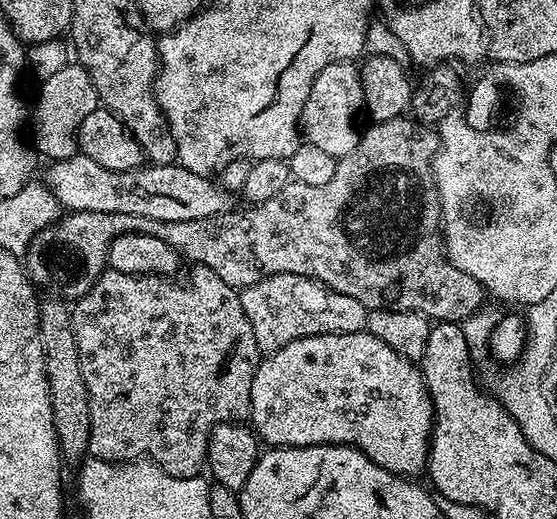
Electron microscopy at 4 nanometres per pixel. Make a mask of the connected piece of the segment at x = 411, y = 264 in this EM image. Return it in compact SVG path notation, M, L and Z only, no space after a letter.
M401 117L399 119L382 121L381 123L372 123L369 128L368 132L365 130L363 134L361 134L360 140L354 145L354 149L350 149L350 153L339 156L334 177L327 185L302 185L295 181L289 181L286 185L286 189L282 189L282 193L278 193L278 197L270 197L270 201L266 201L265 203L245 206L243 208L245 211L233 209L221 215L206 217L205 219L195 219L194 221L166 221L165 223L162 221L154 221L150 217L134 217L126 213L74 211L61 214L60 218L57 219L55 223L51 223L46 229L39 231L30 241L26 252L26 270L28 277L37 288L43 289L43 287L45 287L48 291L57 291L55 294L59 296L61 300L78 300L95 285L98 281L98 277L108 267L108 250L112 242L120 235L127 235L129 231L139 231L141 235L153 235L162 241L173 244L185 260L193 259L191 261L193 264L208 267L214 273L218 273L218 277L222 277L222 281L226 281L231 287L237 289L248 287L250 284L256 283L260 279L265 279L267 275L290 273L291 275L301 275L307 279L314 279L317 283L323 283L324 286L329 287L331 291L336 291L339 295L348 295L354 301L358 301L362 306L369 309L379 309L381 311L417 311L418 313L427 315L429 320L432 321L466 321L475 311L481 310L481 308L485 306L484 299L486 300L486 292L484 286L474 277L470 277L470 273L462 273L462 269L458 269L454 266L454 264L448 260L447 255L438 253L437 244L435 247L435 245L428 240L430 160L435 151L440 147L439 134L434 133L431 126L421 126L421 124L412 117Z

